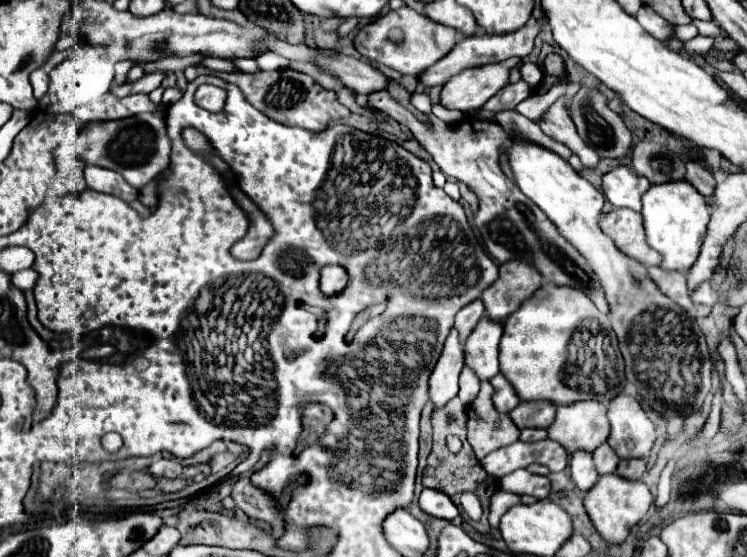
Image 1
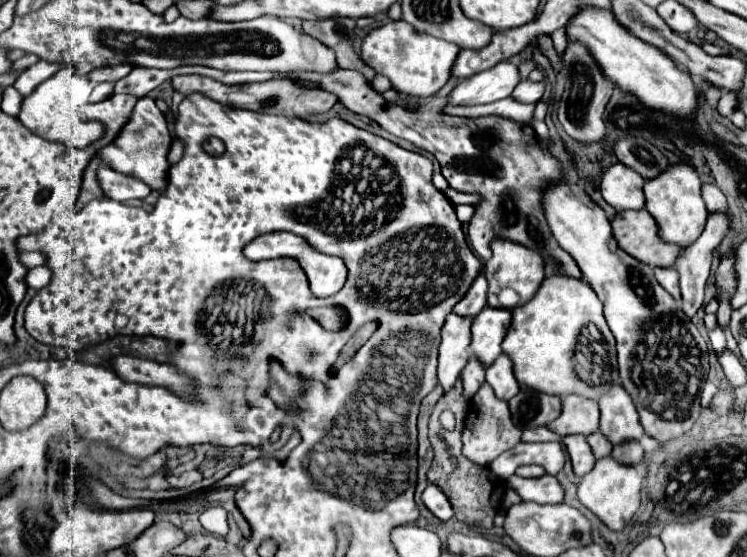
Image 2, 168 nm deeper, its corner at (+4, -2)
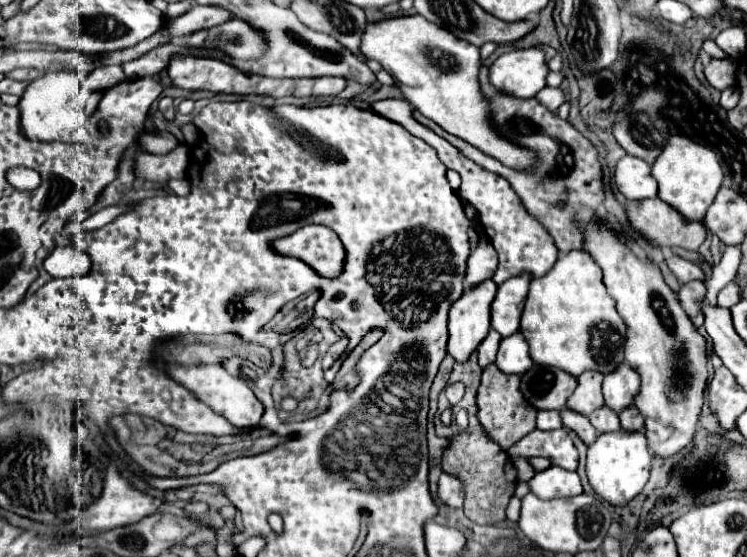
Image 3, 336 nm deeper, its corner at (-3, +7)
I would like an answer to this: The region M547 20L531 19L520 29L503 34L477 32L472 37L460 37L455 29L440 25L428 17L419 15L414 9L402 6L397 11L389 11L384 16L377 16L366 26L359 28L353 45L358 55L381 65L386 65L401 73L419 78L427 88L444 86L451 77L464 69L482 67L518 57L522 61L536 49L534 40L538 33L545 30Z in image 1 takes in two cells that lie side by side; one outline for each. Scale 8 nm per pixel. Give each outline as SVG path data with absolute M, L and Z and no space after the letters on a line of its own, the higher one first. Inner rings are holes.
M402 6L397 11L389 11L384 16L377 16L366 26L359 28L353 45L358 55L381 65L386 65L401 73L420 77L431 65L448 55L459 39L455 29L440 25L428 17L419 15L414 9Z
M531 19L527 25L520 29L503 34L490 34L483 31L477 32L472 37L460 37L457 40L454 48L439 60L434 65L431 65L426 71L420 74L419 82L424 84L427 88L435 87L437 85L444 86L451 77L458 75L464 69L471 69L474 67L482 67L482 65L490 65L504 61L512 57L518 57L522 61L529 53L536 49L534 40L538 41L538 33L545 30L547 27L547 20L534 20Z

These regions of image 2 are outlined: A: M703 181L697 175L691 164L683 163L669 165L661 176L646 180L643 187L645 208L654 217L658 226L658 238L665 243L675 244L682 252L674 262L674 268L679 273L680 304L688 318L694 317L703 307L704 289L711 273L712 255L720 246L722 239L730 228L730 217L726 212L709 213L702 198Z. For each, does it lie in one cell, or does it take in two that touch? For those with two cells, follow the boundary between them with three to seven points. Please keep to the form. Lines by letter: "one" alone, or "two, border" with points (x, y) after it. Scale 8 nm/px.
A: two, border (709, 213), (697, 238), (682, 251)

